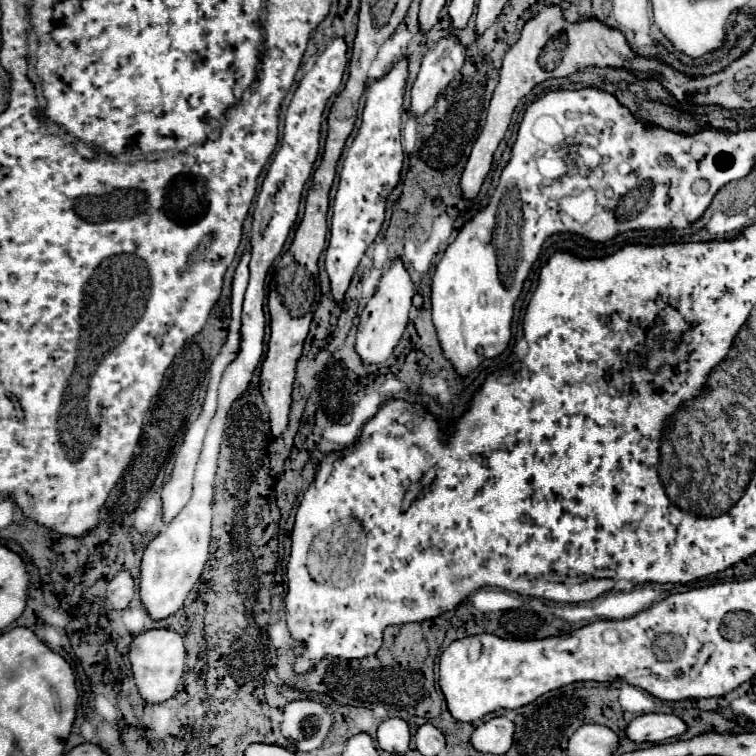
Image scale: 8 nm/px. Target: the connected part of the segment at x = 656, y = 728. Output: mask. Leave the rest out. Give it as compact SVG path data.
M642 714L626 726L626 738L632 742L660 744L686 732L686 724L674 714Z

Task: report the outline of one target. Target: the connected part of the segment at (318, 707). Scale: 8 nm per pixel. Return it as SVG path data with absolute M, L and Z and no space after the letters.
M298 700L284 708L282 734L302 752L314 752L322 746L332 728L332 718L320 702Z

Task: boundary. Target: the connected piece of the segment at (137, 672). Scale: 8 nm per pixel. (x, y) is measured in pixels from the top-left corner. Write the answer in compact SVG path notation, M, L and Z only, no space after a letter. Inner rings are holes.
M158 628L142 632L134 638L134 642L130 644L130 664L136 688L146 704L158 704L176 694L176 688L184 672L184 660L186 660L186 648L182 636L176 634L174 630Z

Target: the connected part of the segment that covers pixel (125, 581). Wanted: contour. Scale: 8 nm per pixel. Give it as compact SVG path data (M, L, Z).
M120 572L106 590L106 600L114 610L128 608L130 600L134 596L134 578L130 572Z

